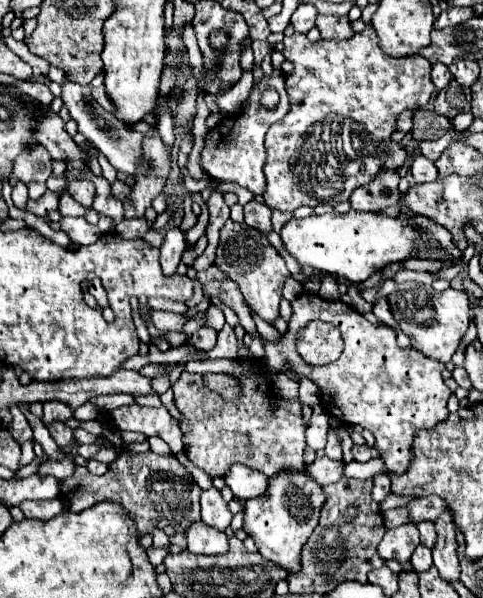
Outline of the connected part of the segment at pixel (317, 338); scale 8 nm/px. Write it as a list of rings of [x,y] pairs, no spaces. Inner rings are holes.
[[[312,320],[298,332],[296,350],[308,366],[324,366],[340,358],[342,336],[332,324]]]

